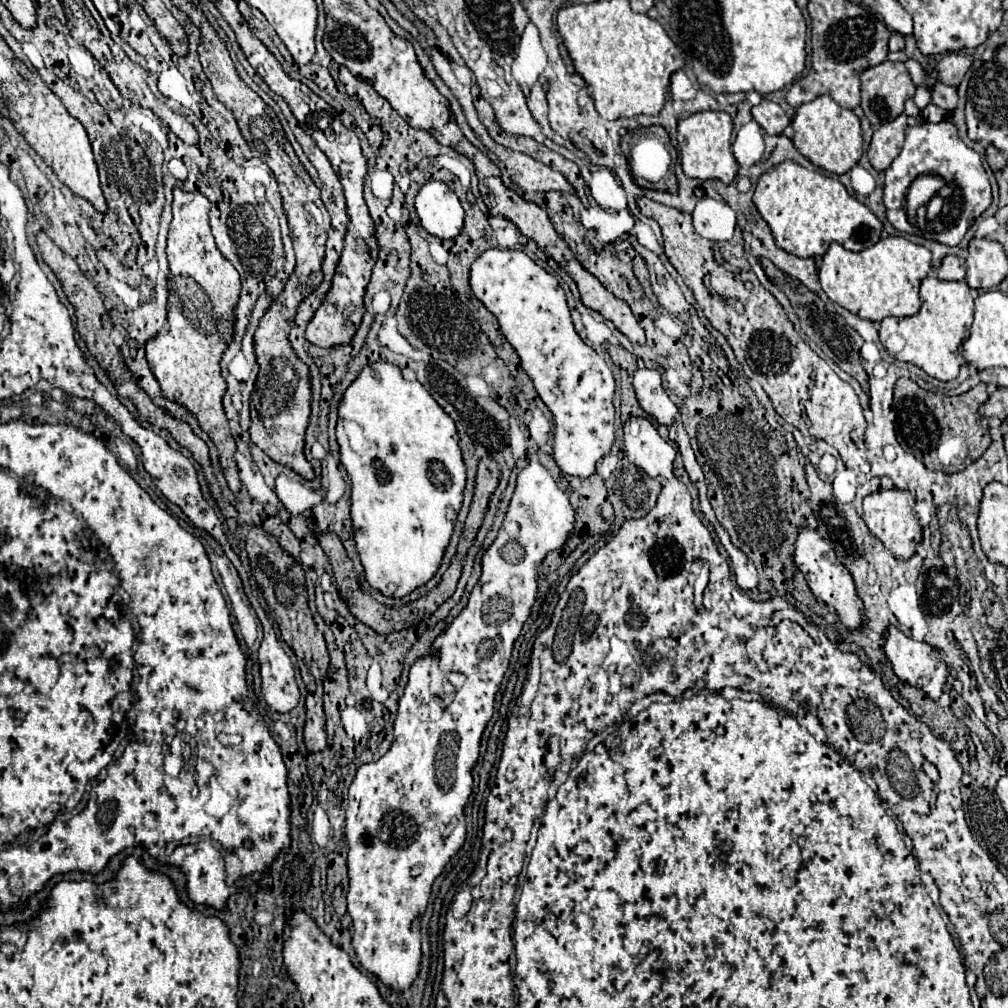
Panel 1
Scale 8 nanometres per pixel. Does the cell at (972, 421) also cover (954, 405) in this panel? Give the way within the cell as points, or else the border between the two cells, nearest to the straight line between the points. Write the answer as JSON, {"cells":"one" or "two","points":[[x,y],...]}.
{"cells":"one","points":[[965,411]]}

